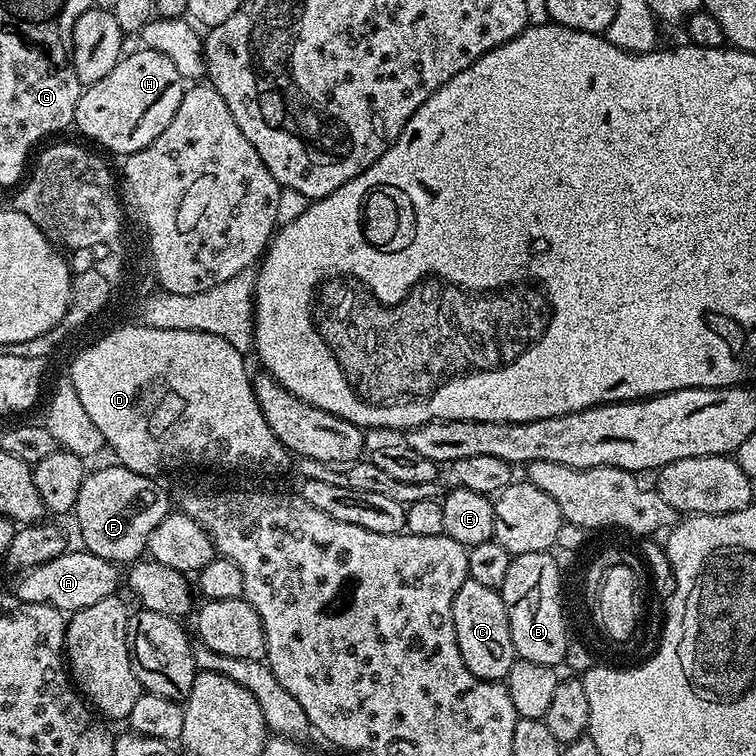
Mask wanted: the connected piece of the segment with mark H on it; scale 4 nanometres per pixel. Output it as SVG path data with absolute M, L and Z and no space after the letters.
M146 47L139 51L121 55L102 82L89 84L80 93L74 128L89 136L93 145L101 144L96 145L101 149L127 154L150 146L170 126L170 118L174 118L184 97L186 81L178 66L161 52Z

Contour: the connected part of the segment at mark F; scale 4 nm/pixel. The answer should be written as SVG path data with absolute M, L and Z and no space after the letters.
M112 462L109 468L100 468L97 472L89 471L84 477L78 490L74 517L80 527L80 540L87 551L98 558L111 561L114 556L125 556L128 562L135 561L147 549L149 540L153 537L156 527L170 514L170 496L167 491L156 485L157 481L151 476L143 476L134 470Z

